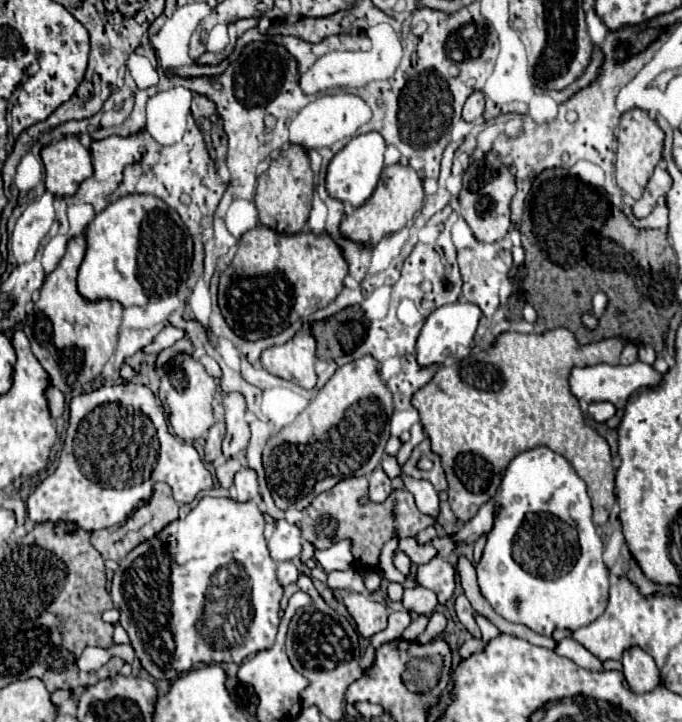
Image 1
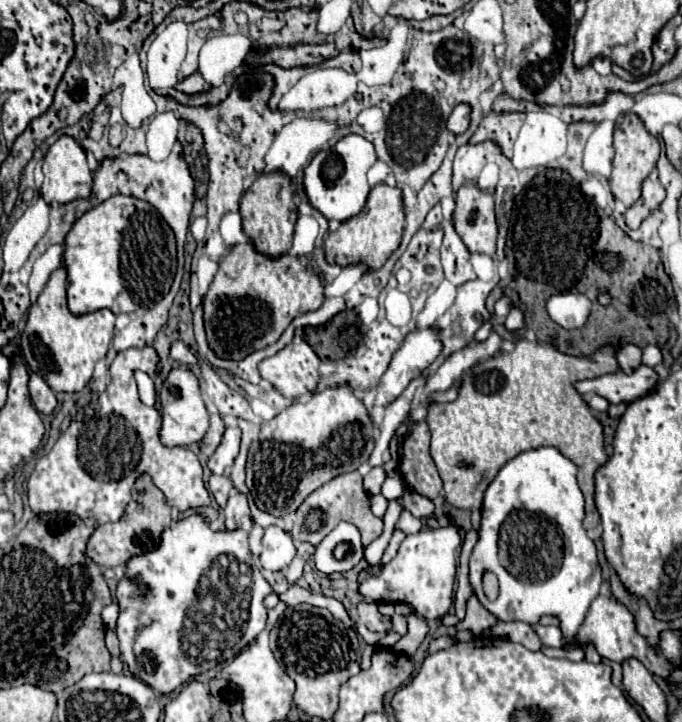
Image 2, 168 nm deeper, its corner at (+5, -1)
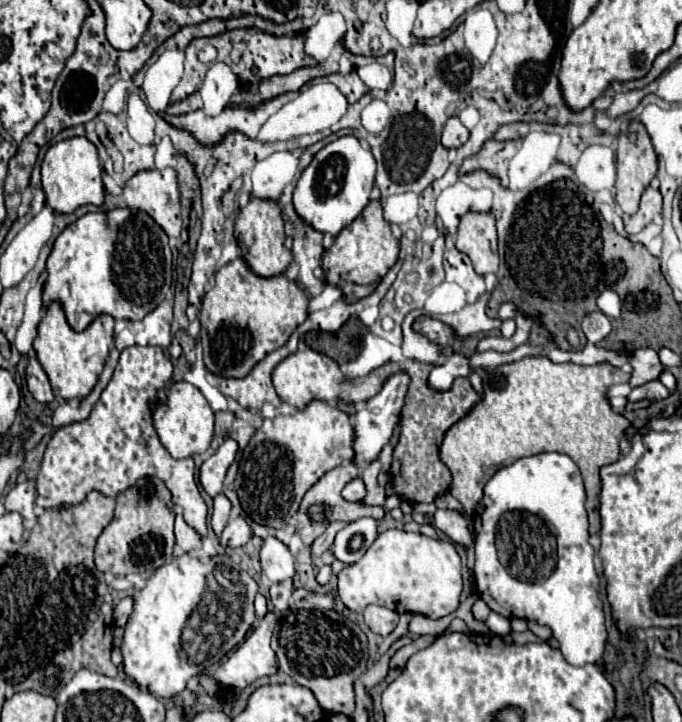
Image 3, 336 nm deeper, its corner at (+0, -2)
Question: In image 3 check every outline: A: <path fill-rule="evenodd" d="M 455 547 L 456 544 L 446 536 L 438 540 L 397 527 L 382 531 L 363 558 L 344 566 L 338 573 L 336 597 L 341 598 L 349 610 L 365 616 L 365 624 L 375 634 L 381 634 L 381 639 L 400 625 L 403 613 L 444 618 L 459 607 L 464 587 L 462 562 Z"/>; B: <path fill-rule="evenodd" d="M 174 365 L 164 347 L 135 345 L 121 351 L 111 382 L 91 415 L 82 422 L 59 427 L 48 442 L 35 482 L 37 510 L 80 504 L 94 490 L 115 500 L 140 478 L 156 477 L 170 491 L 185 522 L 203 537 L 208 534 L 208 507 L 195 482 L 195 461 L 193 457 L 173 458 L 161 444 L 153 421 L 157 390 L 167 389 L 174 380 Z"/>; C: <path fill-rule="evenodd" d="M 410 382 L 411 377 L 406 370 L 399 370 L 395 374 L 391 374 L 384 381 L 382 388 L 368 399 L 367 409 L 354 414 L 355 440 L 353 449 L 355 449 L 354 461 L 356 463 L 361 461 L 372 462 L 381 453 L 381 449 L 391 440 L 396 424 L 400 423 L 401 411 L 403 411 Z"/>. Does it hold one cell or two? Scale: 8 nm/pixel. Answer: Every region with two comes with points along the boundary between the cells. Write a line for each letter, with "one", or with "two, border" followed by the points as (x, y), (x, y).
A: two, border (361, 614), (367, 605), (376, 604), (394, 609), (400, 616)
B: one
C: one

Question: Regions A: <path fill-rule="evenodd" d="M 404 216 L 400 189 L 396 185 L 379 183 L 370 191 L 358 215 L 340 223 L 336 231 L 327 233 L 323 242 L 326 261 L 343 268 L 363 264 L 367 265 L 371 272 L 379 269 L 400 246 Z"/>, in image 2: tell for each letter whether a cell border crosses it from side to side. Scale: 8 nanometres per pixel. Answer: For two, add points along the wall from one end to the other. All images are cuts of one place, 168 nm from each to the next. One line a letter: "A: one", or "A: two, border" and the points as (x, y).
A: one

